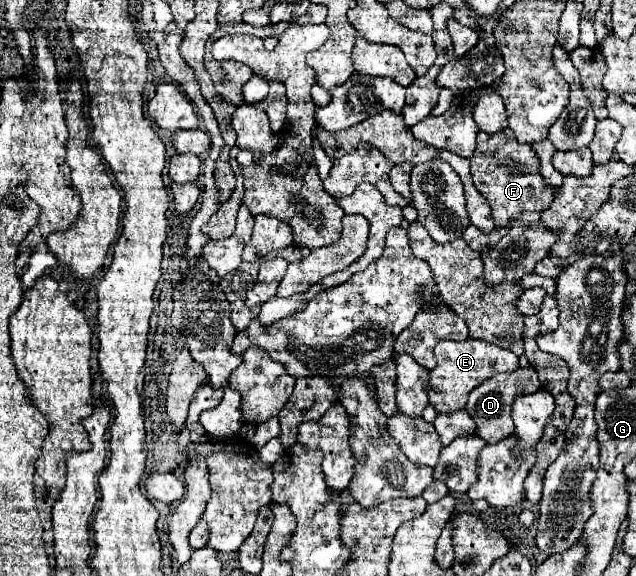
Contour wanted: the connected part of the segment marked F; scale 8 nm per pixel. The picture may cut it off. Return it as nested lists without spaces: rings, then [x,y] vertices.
[[[511,130],[497,134],[477,134],[477,148],[471,158],[471,176],[475,188],[489,202],[495,228],[505,228],[519,212],[543,212],[551,206],[555,194],[539,174],[539,162],[531,144],[519,144]]]

